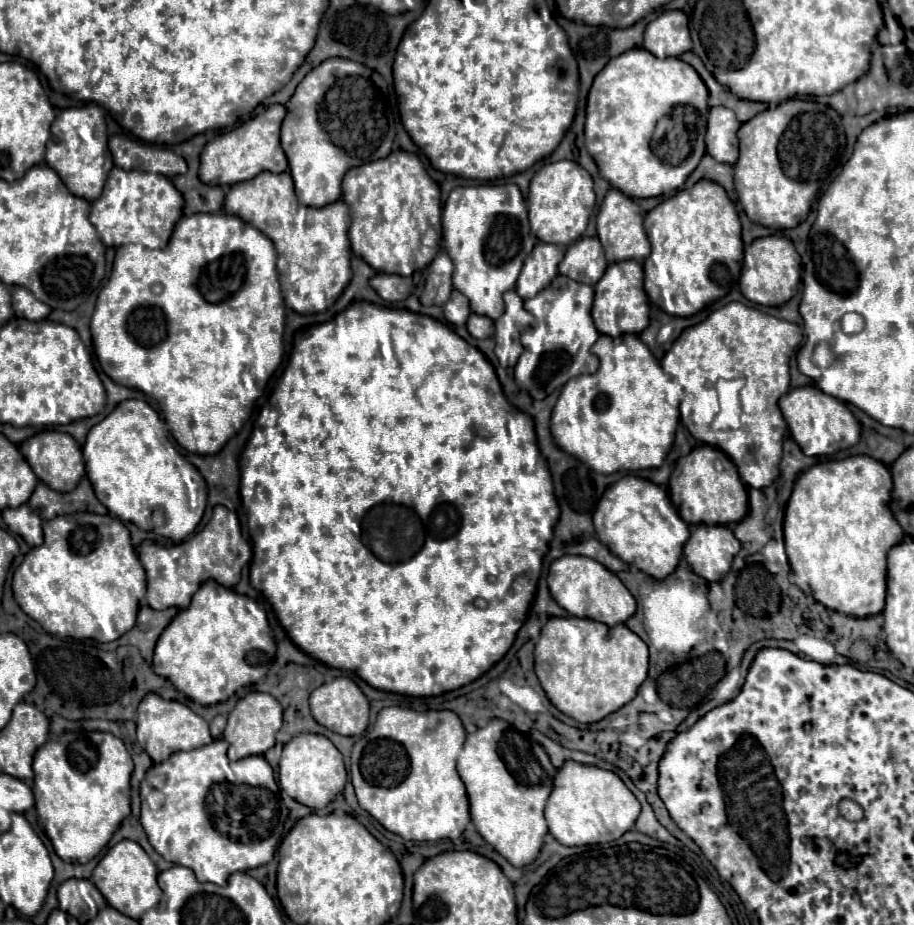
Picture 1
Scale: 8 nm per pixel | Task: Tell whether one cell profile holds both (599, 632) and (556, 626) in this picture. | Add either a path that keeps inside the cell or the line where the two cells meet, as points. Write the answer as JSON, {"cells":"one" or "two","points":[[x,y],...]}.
{"cells":"one","points":[[587,648]]}

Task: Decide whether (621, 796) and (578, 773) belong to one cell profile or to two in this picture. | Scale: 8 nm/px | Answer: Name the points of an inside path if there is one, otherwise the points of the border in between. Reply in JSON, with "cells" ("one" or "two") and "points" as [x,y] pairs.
{"cells":"one","points":[[600,785]]}

